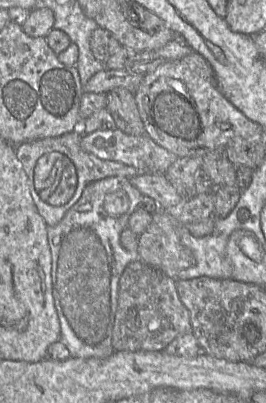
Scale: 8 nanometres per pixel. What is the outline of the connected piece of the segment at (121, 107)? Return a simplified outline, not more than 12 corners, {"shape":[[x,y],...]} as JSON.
{"shape":[[107,93],[107,110],[126,134],[146,134],[134,94]]}

